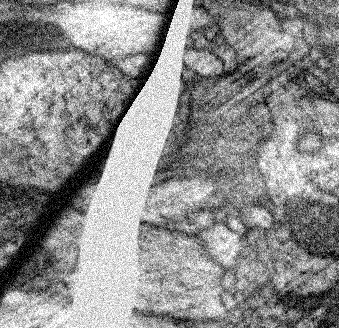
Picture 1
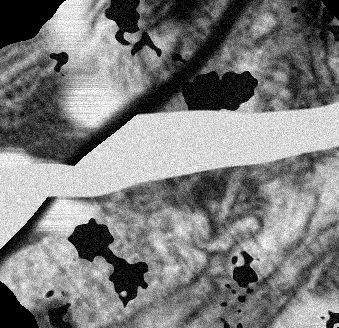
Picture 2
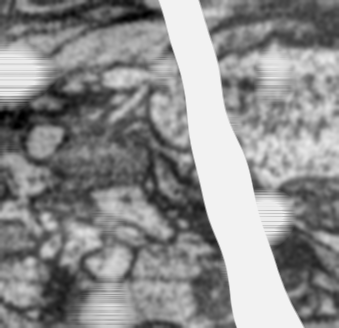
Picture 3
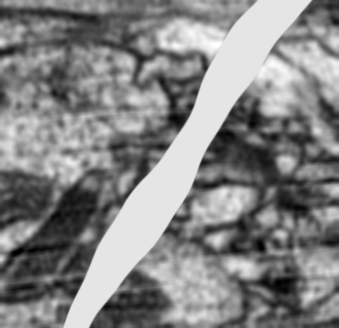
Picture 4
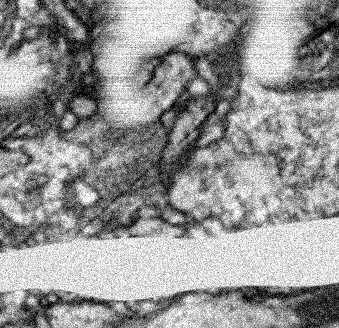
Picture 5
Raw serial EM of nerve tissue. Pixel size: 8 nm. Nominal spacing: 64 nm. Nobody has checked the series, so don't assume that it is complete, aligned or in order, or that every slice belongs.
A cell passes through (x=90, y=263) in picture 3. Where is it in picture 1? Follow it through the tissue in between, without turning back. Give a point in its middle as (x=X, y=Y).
(x=223, y=246)

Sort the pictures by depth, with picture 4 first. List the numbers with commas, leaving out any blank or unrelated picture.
4, 2, 3, 5, 1

